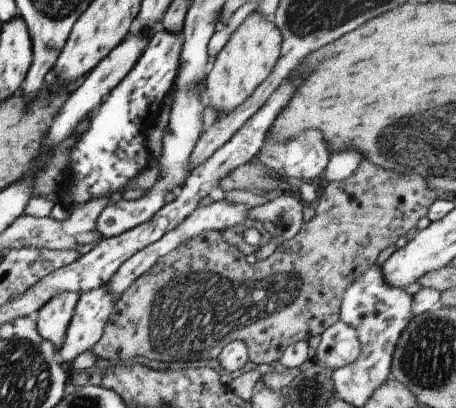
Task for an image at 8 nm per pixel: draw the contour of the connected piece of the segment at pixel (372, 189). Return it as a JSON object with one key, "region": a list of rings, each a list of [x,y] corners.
{"region":[[[363,158],[351,176],[348,176],[345,180],[327,183],[323,195],[319,197],[318,202],[315,204],[315,215],[313,218],[309,222],[304,222],[295,236],[287,239],[284,243],[279,243],[273,254],[262,261],[257,261],[256,263],[247,262],[245,260],[246,255],[241,253],[237,247],[230,245],[223,238],[221,231],[200,232],[200,235],[182,242],[171,252],[160,256],[149,272],[139,277],[124,292],[123,296],[115,302],[109,320],[104,324],[102,337],[92,346],[91,350],[99,358],[100,364],[123,364],[126,360],[133,360],[137,356],[145,356],[145,358],[161,362],[189,362],[189,360],[200,362],[202,360],[218,358],[227,344],[234,340],[244,340],[248,346],[250,361],[257,364],[269,364],[275,362],[275,360],[280,360],[283,351],[288,346],[299,341],[308,341],[309,338],[313,338],[313,336],[317,336],[318,334],[322,335],[327,328],[340,320],[340,306],[346,287],[353,284],[354,280],[359,278],[370,266],[375,265],[377,256],[381,254],[381,250],[385,250],[385,248],[397,242],[401,236],[407,236],[411,232],[411,228],[415,228],[417,222],[423,216],[427,216],[429,207],[437,200],[439,193],[438,191],[431,190],[422,176],[415,173],[406,175],[388,171],[380,166],[375,166],[369,159]]]}

